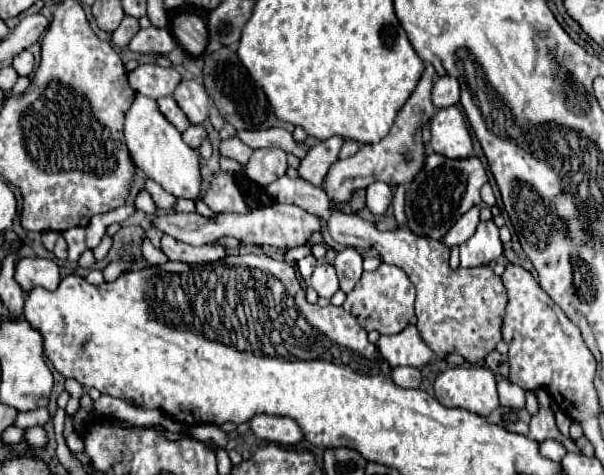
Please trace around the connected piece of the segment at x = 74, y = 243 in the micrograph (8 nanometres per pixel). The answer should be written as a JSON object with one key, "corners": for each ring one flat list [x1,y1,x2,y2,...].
{"corners":[[73,227,73,229,67,229,63,235,65,235,67,245,69,245,69,257,67,259,69,261,79,261,79,257,87,249,85,247,85,229,83,227]]}

